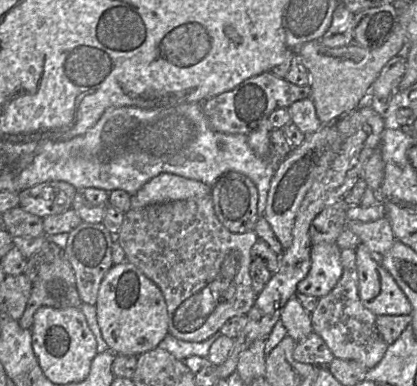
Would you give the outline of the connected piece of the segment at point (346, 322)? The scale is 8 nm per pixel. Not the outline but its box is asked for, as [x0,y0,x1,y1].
[311,249,389,370]

